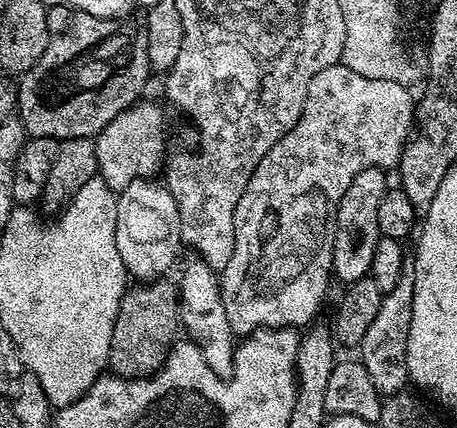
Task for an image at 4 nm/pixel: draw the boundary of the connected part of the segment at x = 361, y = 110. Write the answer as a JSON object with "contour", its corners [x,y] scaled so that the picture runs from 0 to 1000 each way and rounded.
{"contour":[[[751,145],[722,154],[687,182],[678,182],[674,217],[665,231],[665,262],[652,276],[652,285],[573,369],[562,395],[551,402],[547,425],[538,425],[538,444],[521,472],[510,509],[512,579],[501,612],[488,633],[479,638],[479,661],[484,682],[484,706],[492,715],[495,743],[508,764],[510,778],[549,780],[565,766],[648,766],[665,757],[674,762],[694,745],[691,727],[700,720],[700,708],[709,701],[709,689],[718,682],[718,652],[729,652],[726,633],[726,577],[731,575],[731,547],[735,544],[735,509],[731,498],[737,491],[740,453],[755,451],[766,442],[766,430],[775,425],[783,404],[805,393],[827,393],[834,397],[864,395],[873,386],[884,346],[891,341],[897,320],[906,308],[906,224],[891,203],[867,192],[845,192],[836,182],[801,182],[792,173],[775,173]]]}

